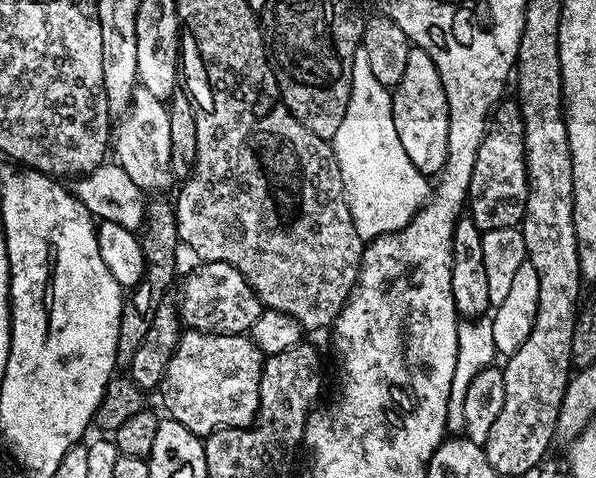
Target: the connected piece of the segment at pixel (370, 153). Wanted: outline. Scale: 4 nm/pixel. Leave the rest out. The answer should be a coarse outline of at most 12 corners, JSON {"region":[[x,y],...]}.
{"region":[[364,56],[331,140],[363,240],[431,197]]}

